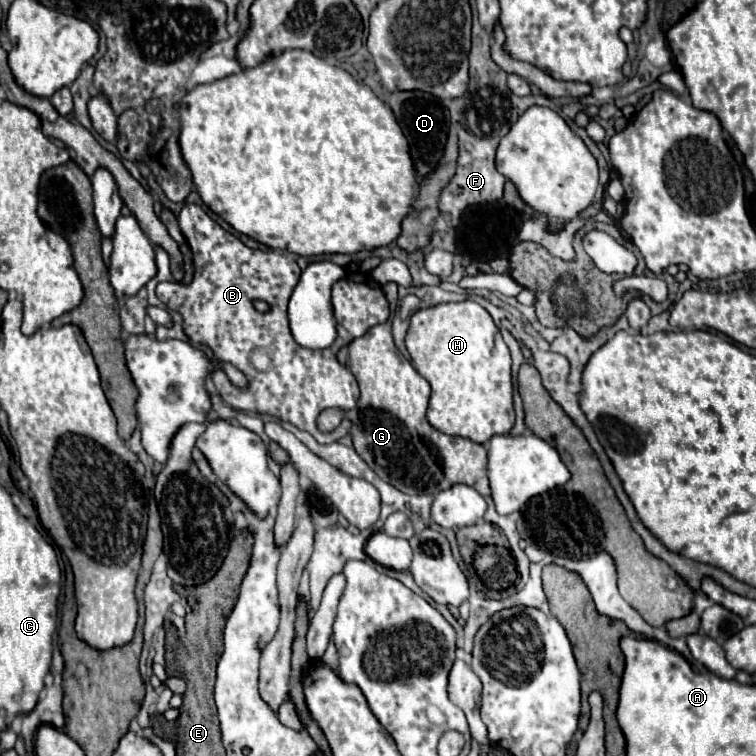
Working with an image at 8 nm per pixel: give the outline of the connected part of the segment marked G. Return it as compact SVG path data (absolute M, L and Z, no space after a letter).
M385 284L383 292L391 309L387 322L369 328L367 334L355 338L347 350L347 368L357 378L361 398L357 402L357 418L353 418L353 446L357 454L377 472L379 478L393 484L405 494L439 494L453 484L477 484L481 496L489 496L487 450L467 438L447 436L435 430L427 418L429 382L411 366L411 362L395 348L391 332L397 308L397 286Z

